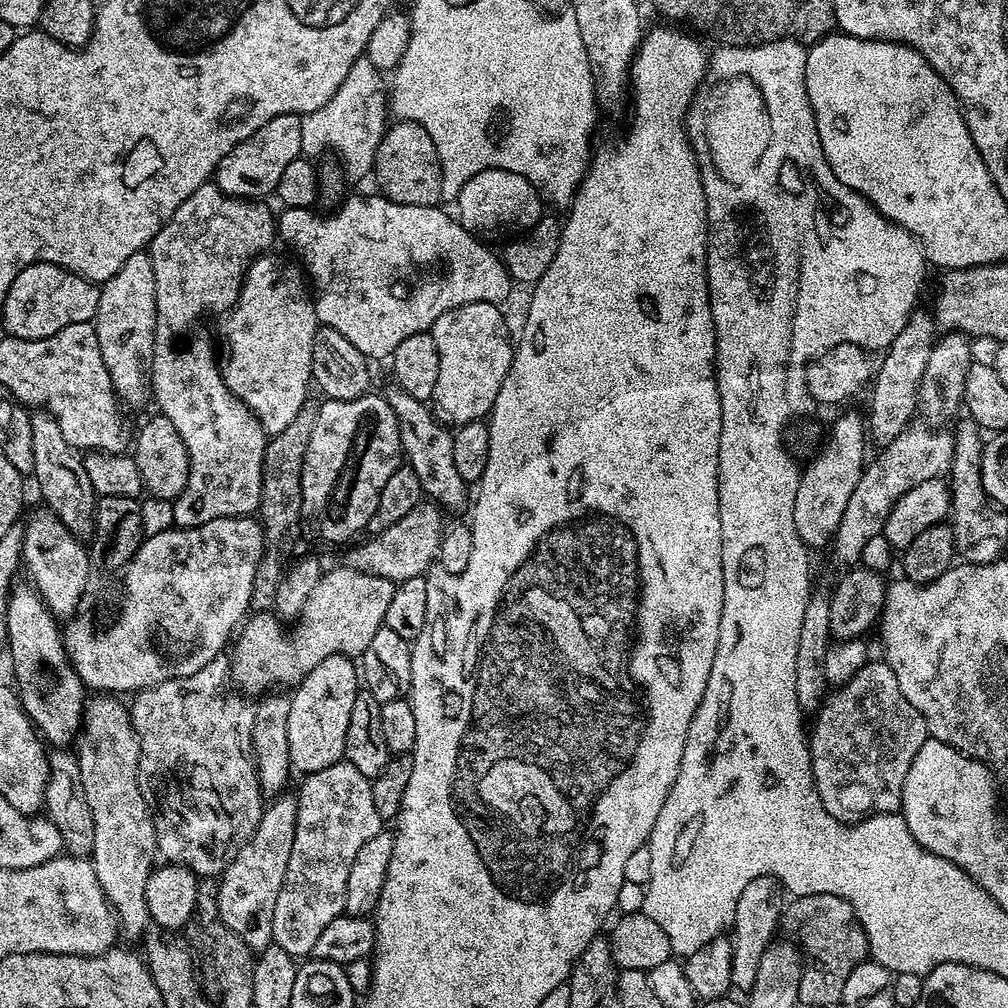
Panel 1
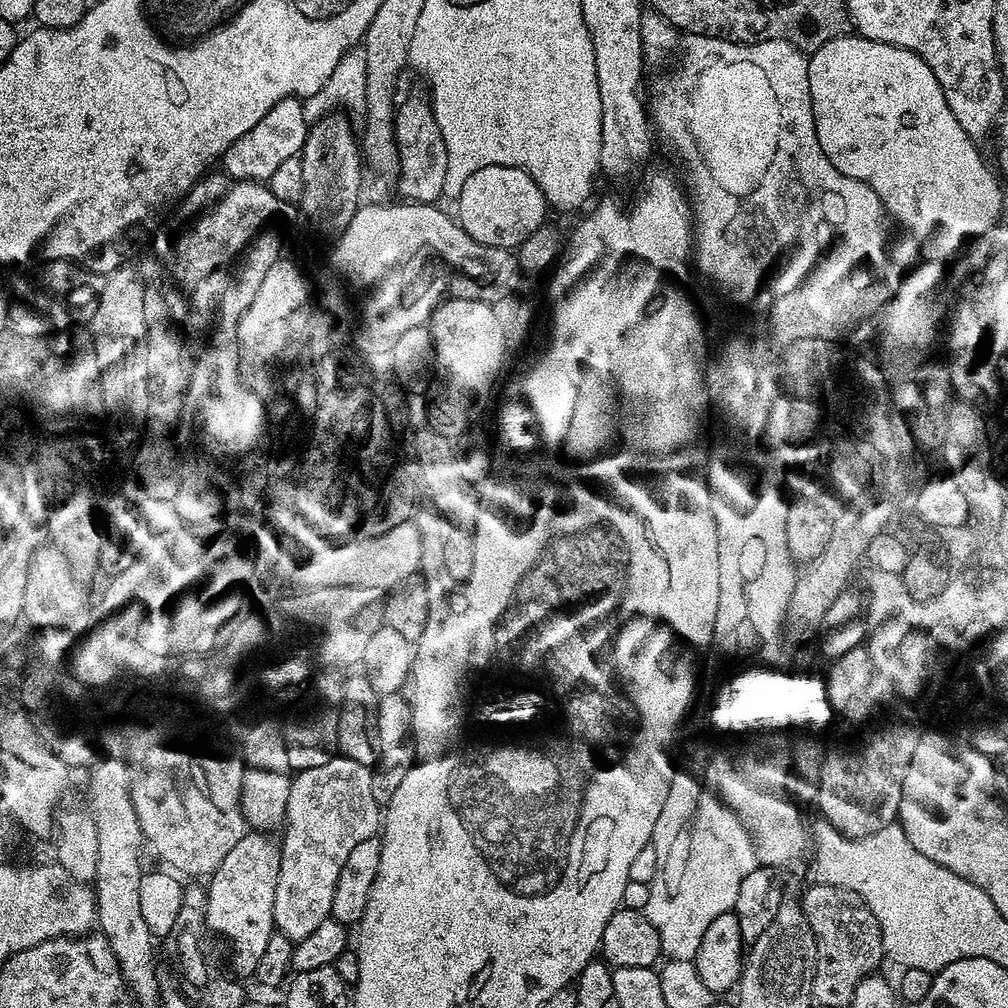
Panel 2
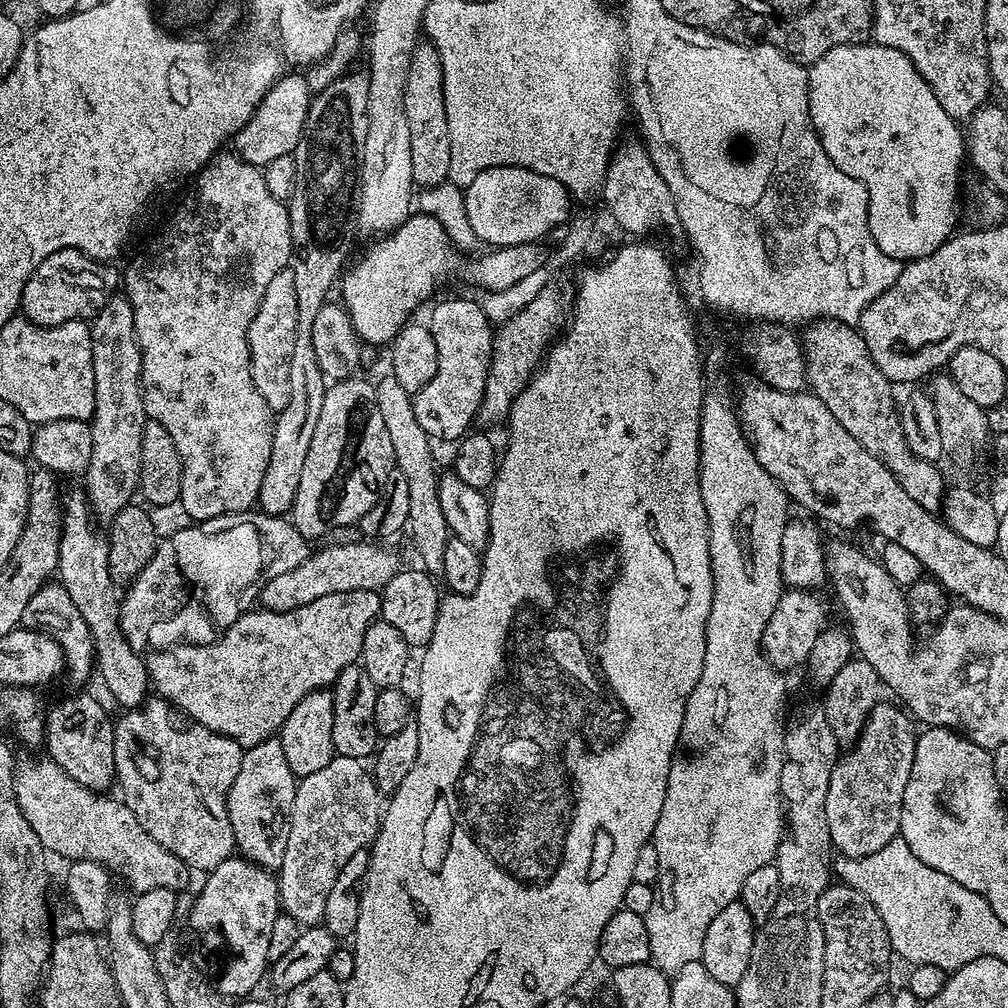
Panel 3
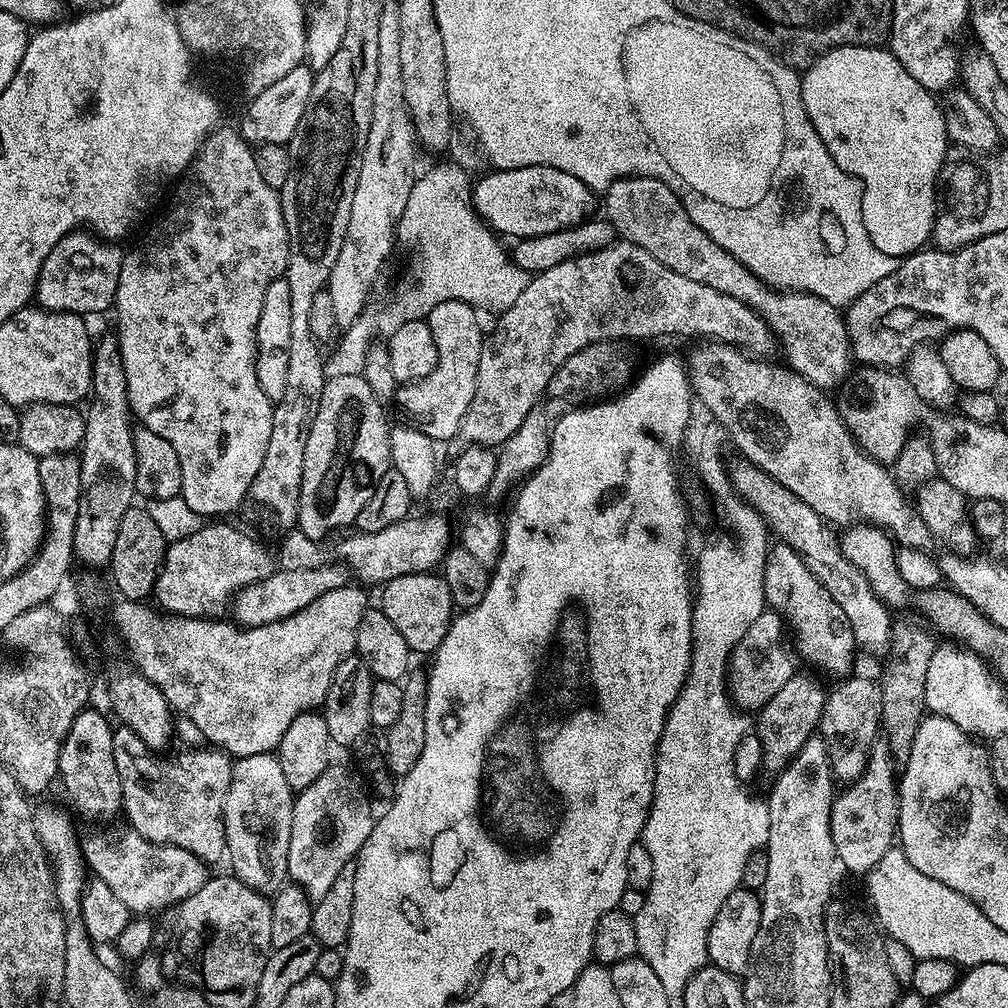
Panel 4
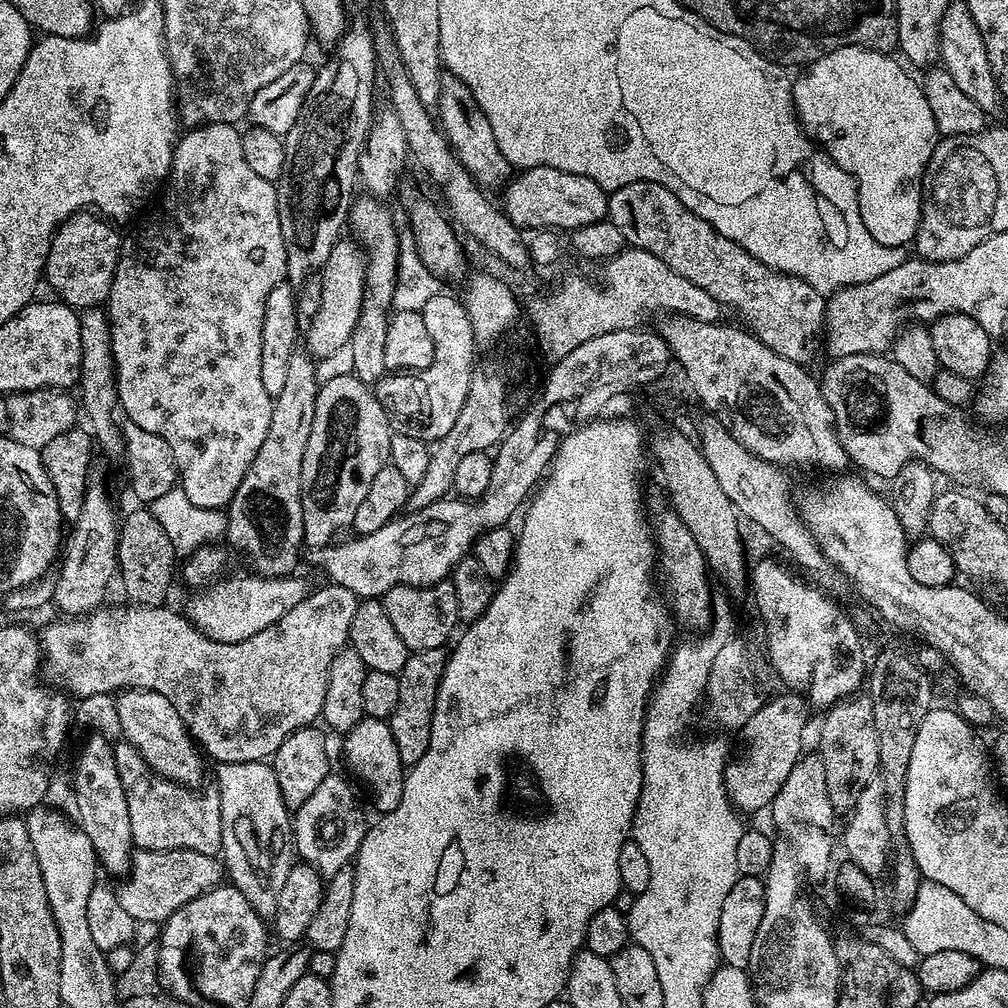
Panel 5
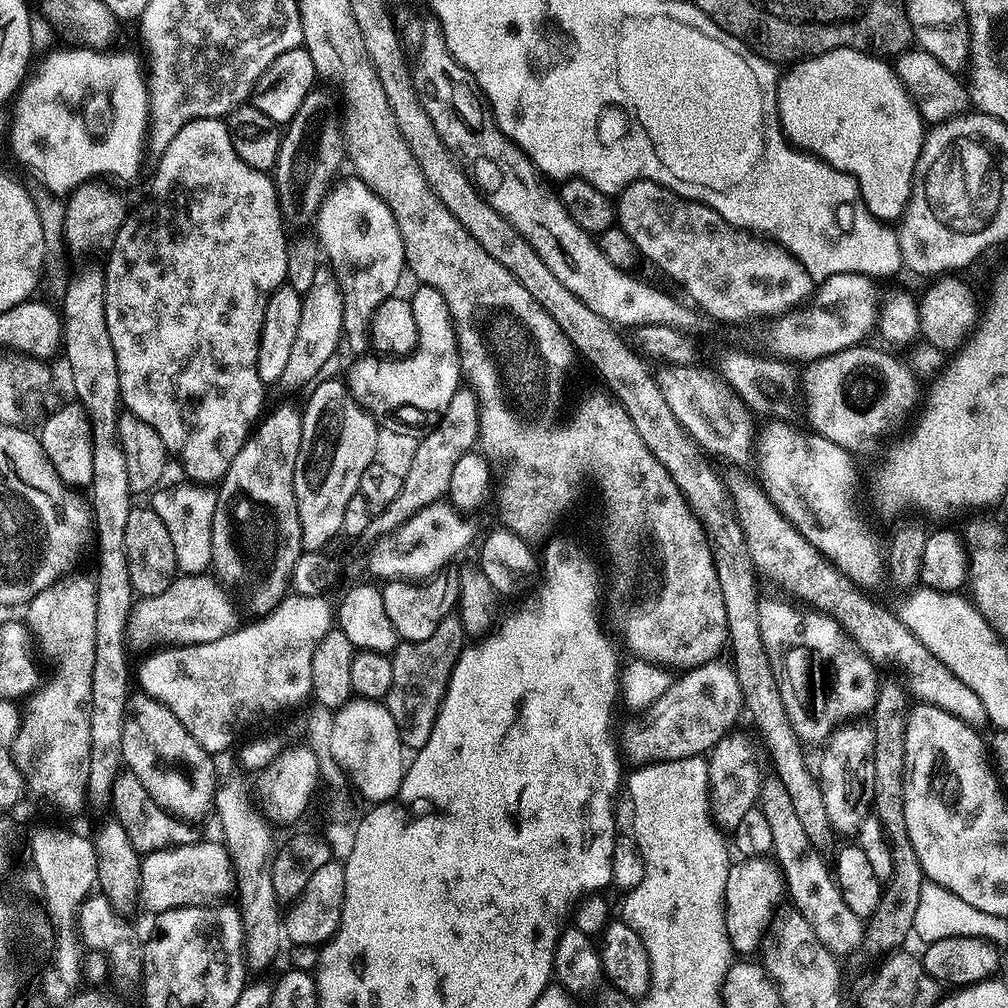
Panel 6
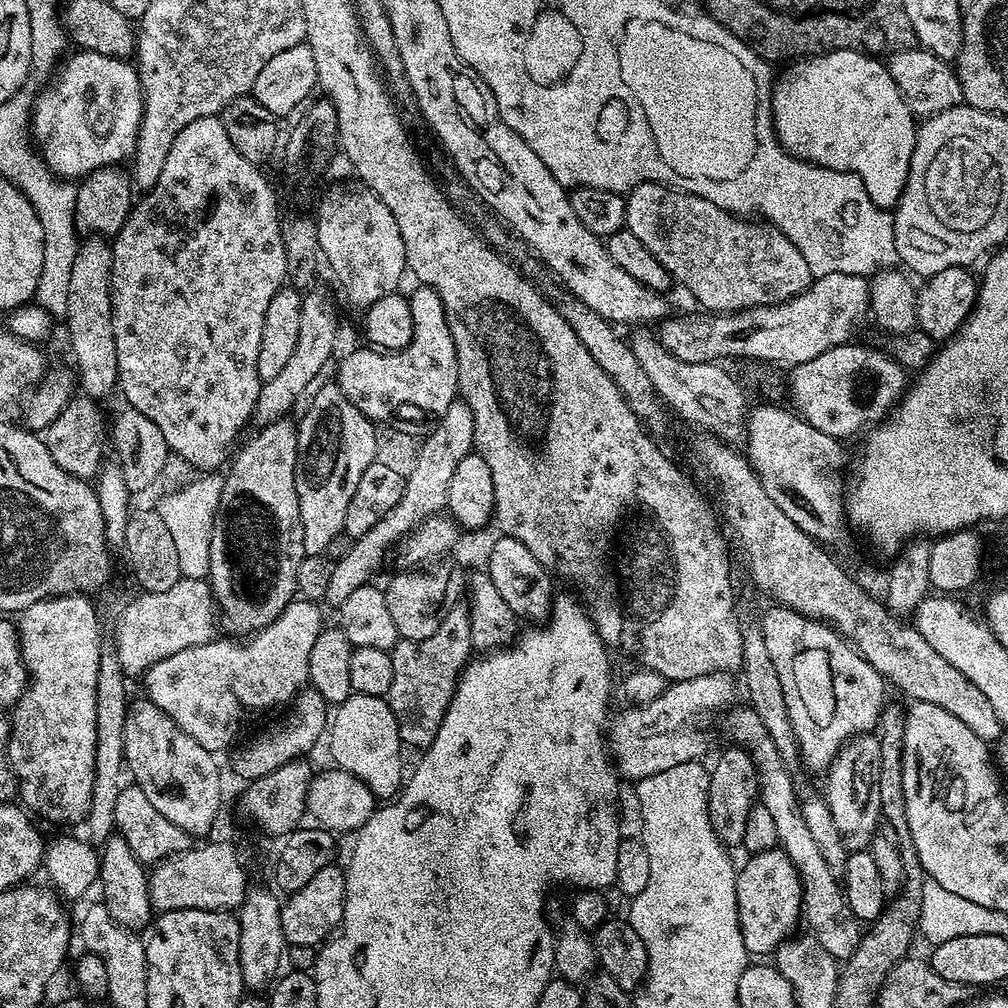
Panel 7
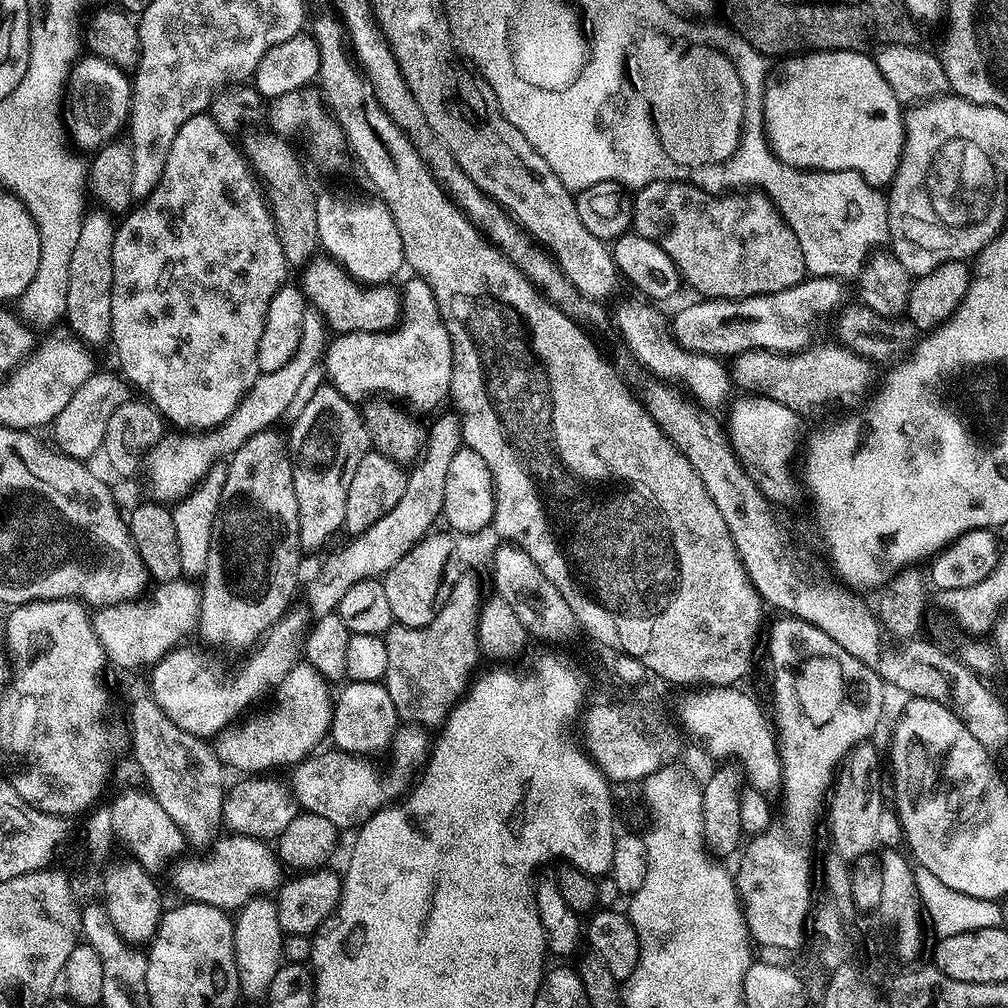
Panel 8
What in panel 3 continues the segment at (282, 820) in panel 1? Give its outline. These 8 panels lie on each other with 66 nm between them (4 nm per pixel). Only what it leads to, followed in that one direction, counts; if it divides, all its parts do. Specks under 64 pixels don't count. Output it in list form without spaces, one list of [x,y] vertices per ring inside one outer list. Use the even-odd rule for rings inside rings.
[[[233,854],[220,863],[219,866],[212,869],[211,872],[207,873],[203,877],[204,885],[201,886],[200,892],[195,893],[195,900],[193,902],[193,908],[190,910],[188,916],[186,917],[186,923],[188,923],[188,928],[192,931],[192,944],[201,952],[204,956],[213,956],[214,959],[220,960],[220,981],[218,981],[218,987],[220,993],[223,996],[229,998],[248,998],[253,995],[252,992],[260,984],[260,979],[265,979],[266,973],[270,968],[270,961],[268,959],[268,951],[270,950],[270,930],[274,926],[274,918],[278,918],[282,914],[282,909],[280,907],[280,885],[278,883],[277,877],[273,875],[271,871],[267,868],[262,868],[257,864],[253,864],[251,861],[241,858],[239,855]]]

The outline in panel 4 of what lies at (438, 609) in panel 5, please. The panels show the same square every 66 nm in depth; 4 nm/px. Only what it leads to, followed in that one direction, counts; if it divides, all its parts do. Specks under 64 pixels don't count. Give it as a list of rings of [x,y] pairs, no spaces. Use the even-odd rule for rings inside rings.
[[[435,571],[402,573],[400,577],[385,583],[379,589],[381,612],[394,622],[398,634],[406,638],[406,646],[413,652],[435,653],[437,646],[446,638],[448,626],[454,619],[454,605],[450,586],[446,586],[443,575]]]

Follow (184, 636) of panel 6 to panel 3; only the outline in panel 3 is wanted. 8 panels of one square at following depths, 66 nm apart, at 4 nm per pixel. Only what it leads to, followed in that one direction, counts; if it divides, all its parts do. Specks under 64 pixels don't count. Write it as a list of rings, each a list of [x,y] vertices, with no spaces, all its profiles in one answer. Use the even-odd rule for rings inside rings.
[[[360,542],[364,544],[332,544],[321,552],[313,551],[300,566],[270,578],[268,584],[259,591],[259,603],[269,612],[285,612],[298,606],[306,606],[306,602],[314,602],[314,598],[326,598],[326,594],[335,592],[353,592],[354,590],[370,590],[375,592],[386,586],[394,574],[401,571],[402,563],[385,545],[380,542]]]

